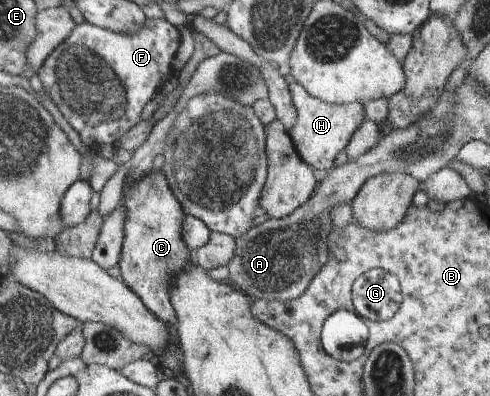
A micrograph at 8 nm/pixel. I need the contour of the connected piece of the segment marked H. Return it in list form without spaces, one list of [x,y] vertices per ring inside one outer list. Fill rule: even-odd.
[[[296,80],[290,84],[294,105],[298,110],[298,123],[289,130],[298,153],[313,168],[331,168],[337,154],[347,148],[357,129],[366,120],[366,108],[359,101],[348,105],[334,105],[311,96]]]

